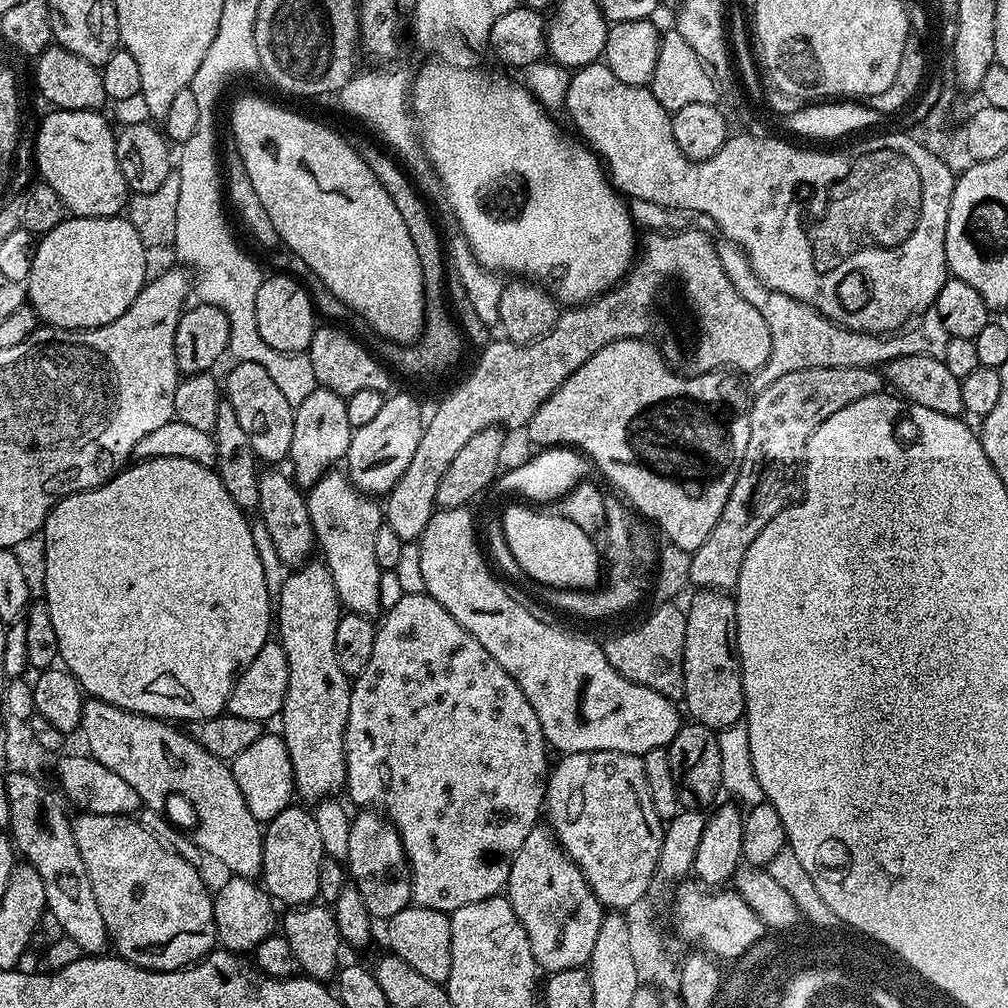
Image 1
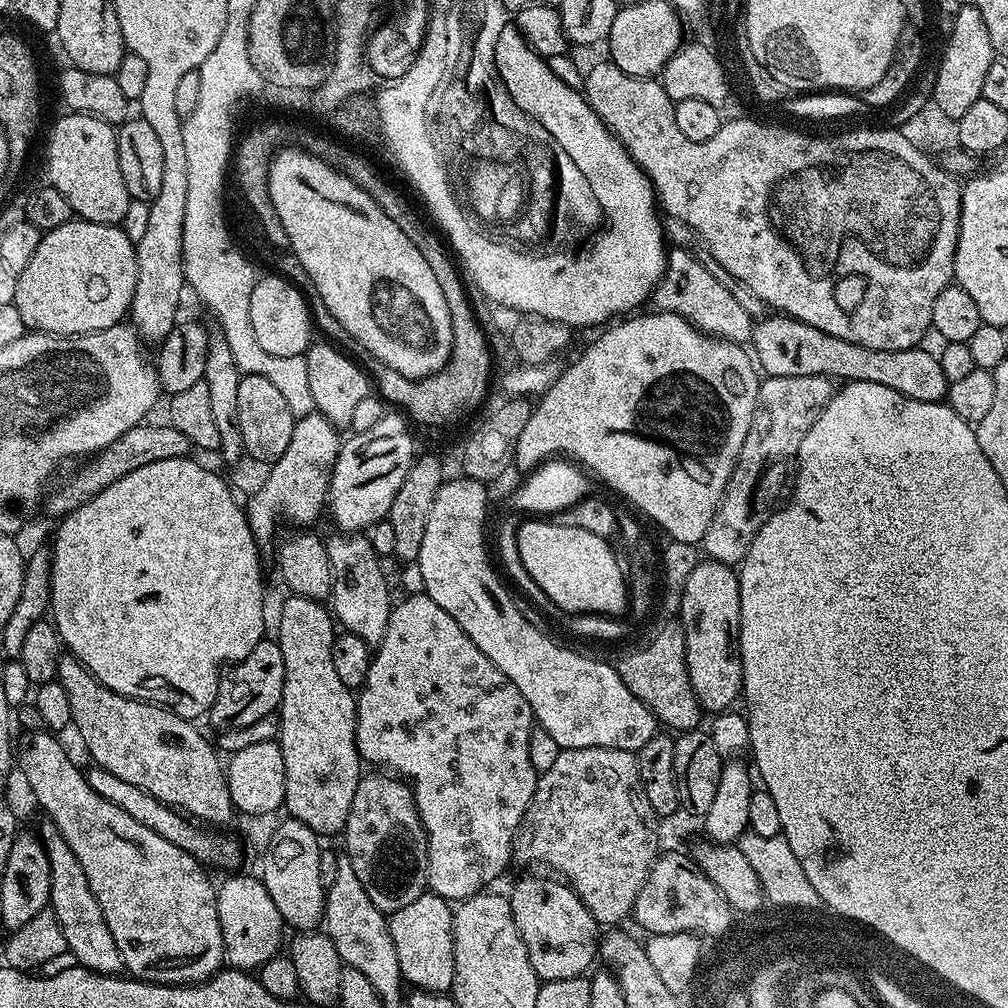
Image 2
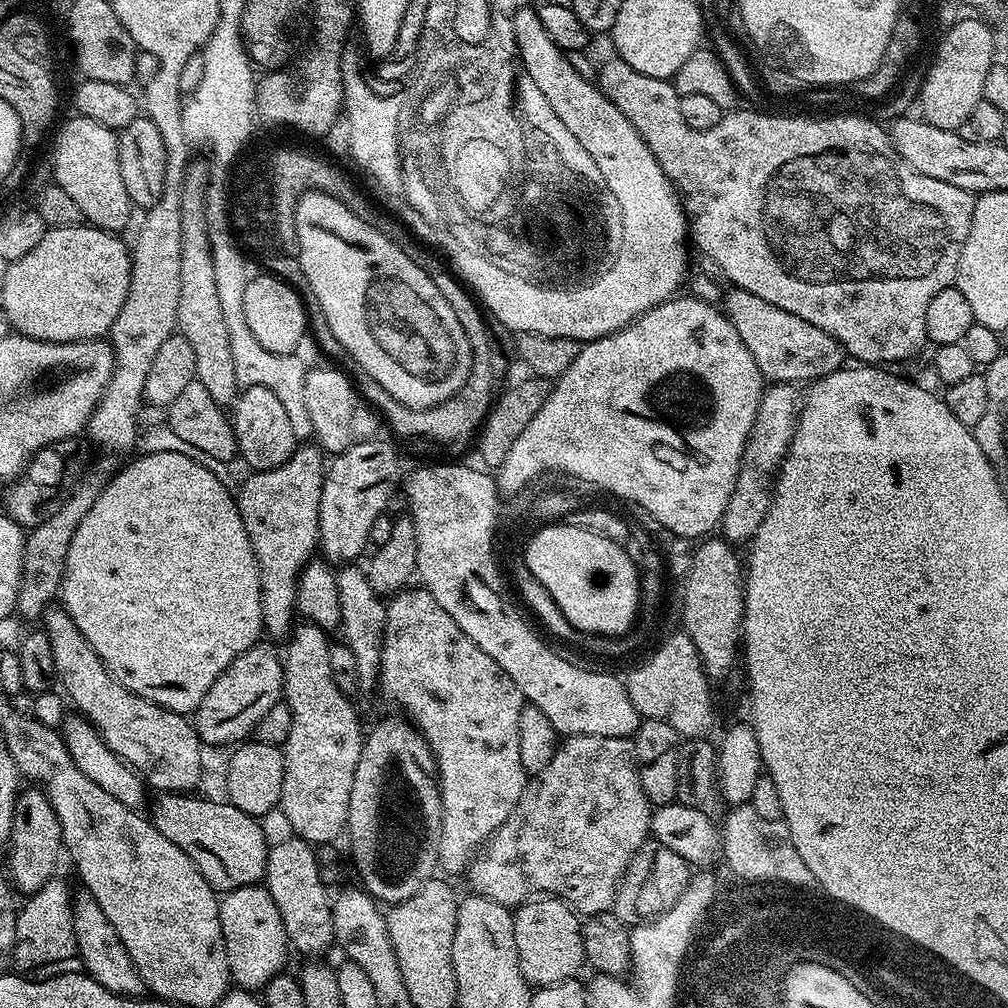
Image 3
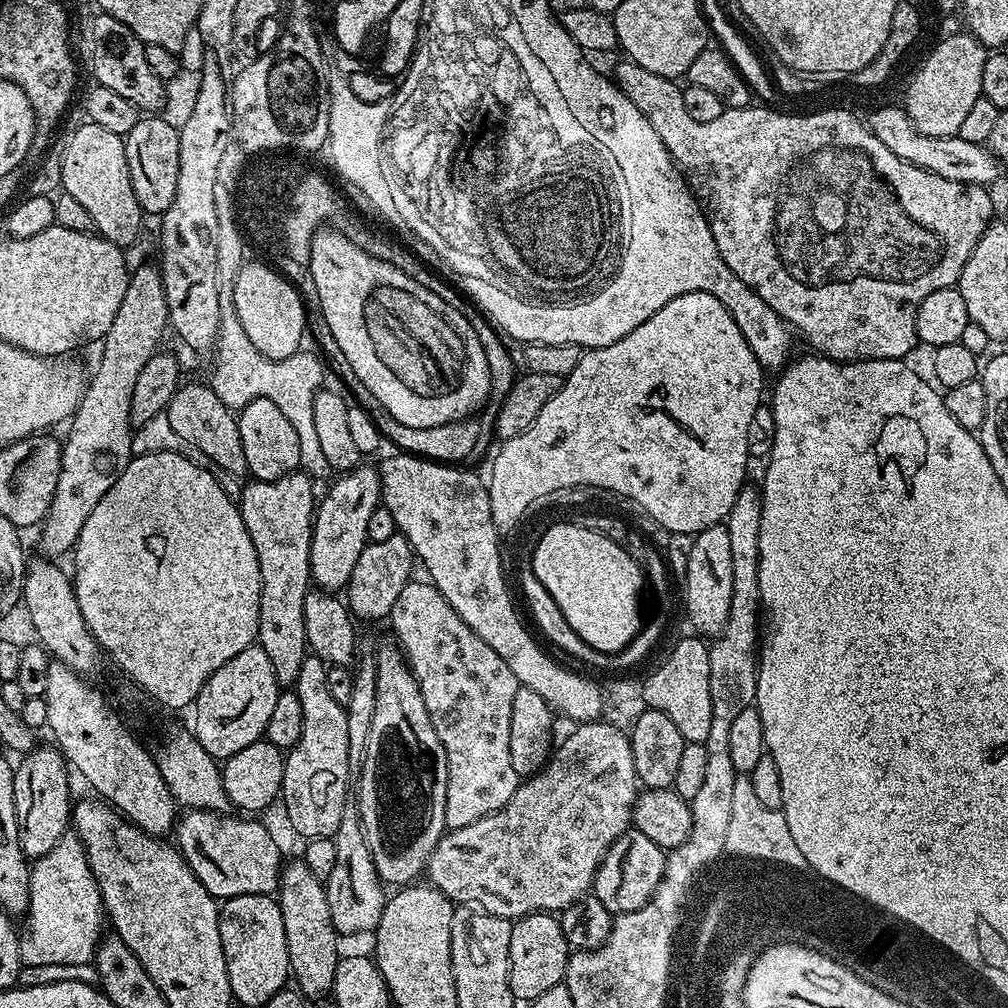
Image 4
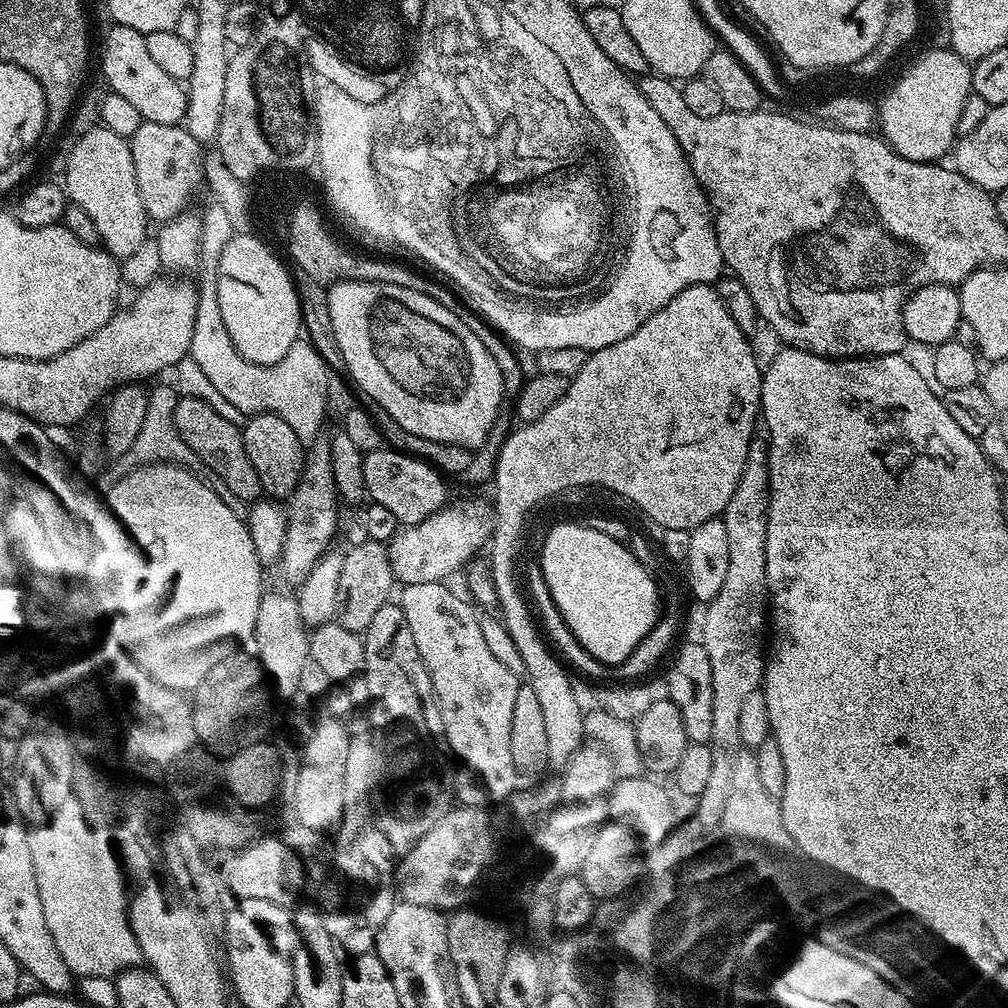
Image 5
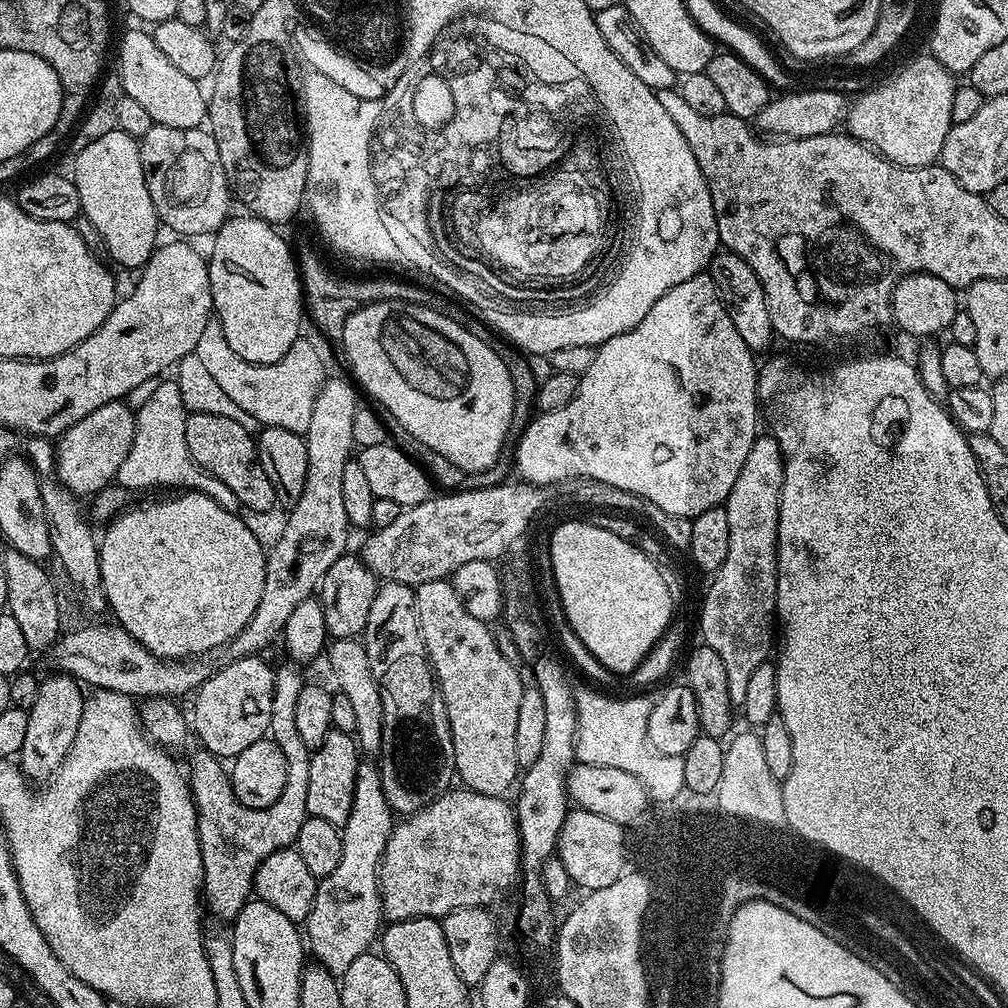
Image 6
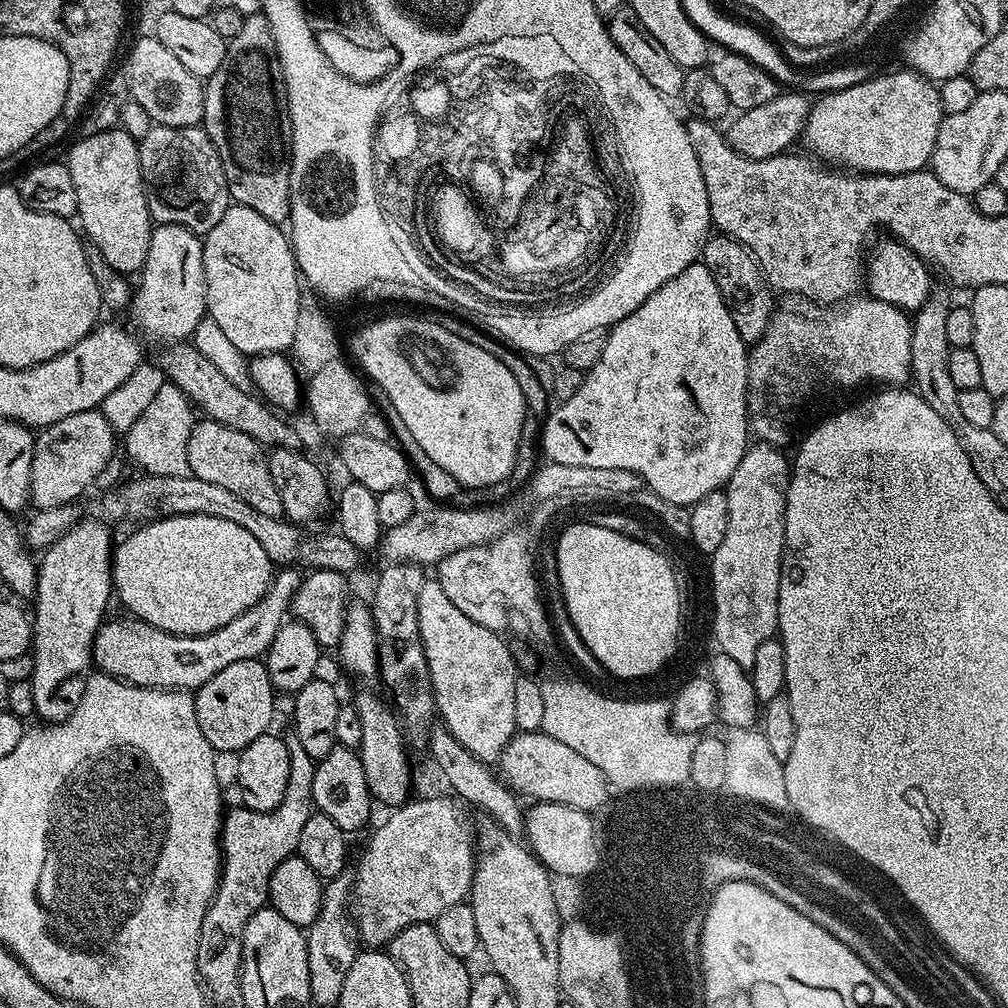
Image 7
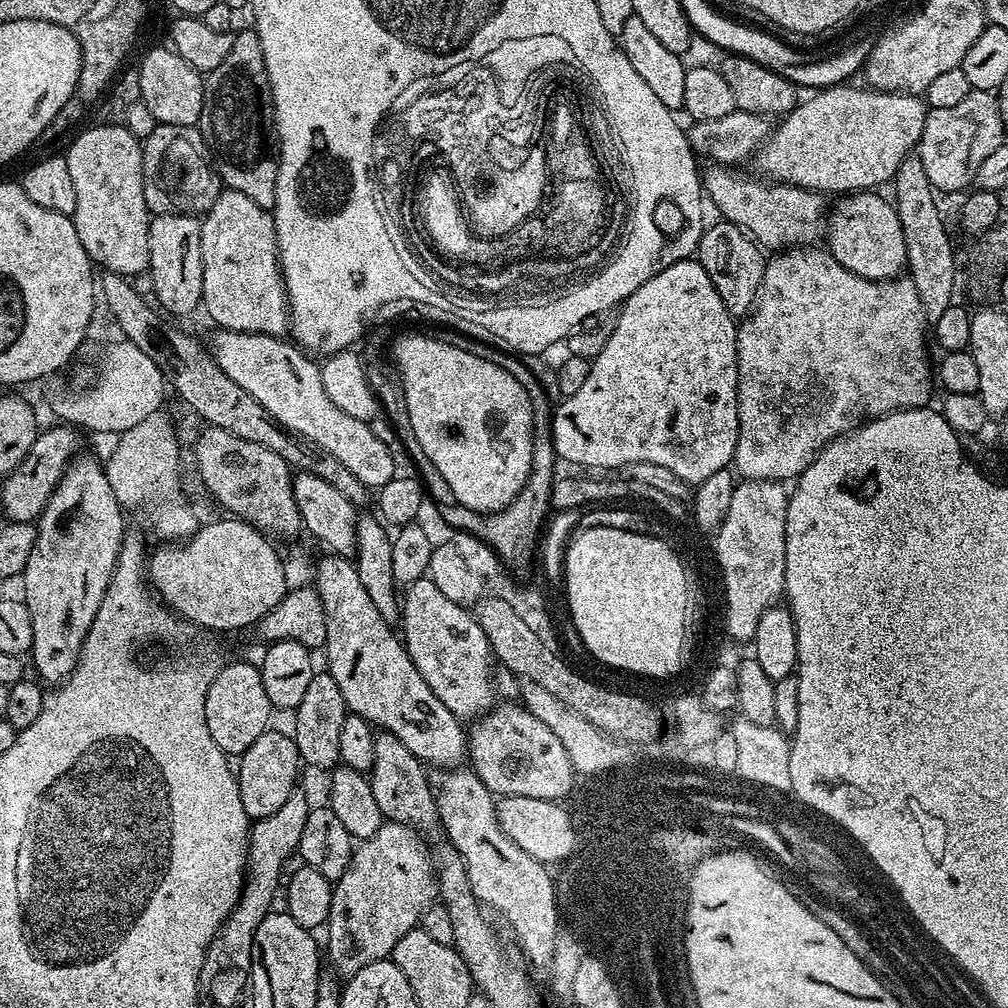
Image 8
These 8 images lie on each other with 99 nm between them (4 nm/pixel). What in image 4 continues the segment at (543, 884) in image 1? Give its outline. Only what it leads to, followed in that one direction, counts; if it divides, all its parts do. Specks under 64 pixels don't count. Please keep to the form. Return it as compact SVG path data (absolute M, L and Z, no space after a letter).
M551 912L519 917L510 930L510 978L508 988L517 1001L537 1000L546 990L564 982L570 949L559 919Z

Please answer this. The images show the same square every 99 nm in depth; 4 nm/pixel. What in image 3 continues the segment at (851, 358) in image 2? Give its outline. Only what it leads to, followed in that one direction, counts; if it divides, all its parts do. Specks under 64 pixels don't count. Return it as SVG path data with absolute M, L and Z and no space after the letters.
M729 287L722 300L722 308L728 321L738 330L742 342L746 342L746 350L750 350L754 362L758 362L758 370L765 381L800 386L845 367L844 347L833 336L826 334L826 330L818 330L818 326L798 318L798 314L790 314L790 310L782 310L782 306L774 306L758 298L758 294Z

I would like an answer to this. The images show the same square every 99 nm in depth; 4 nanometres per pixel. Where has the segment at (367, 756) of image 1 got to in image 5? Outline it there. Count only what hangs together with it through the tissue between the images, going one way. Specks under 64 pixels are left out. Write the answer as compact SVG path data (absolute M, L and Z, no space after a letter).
M444 582L403 585L398 592L398 603L406 614L410 634L414 634L418 654L422 654L426 670L430 670L452 755L480 779L480 788L464 788L461 792L459 789L459 799L461 796L464 799L461 801L471 801L476 806L483 805L487 796L507 801L517 791L518 773L510 744L514 702L522 684L488 645L488 636L476 617L477 609L448 586Z

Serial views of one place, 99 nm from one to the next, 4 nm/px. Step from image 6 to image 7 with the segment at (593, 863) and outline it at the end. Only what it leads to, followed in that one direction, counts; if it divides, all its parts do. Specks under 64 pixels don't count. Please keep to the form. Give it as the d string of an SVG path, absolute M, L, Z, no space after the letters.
M536 802L531 806L533 808L528 808L524 817L524 831L527 847L536 859L552 874L591 877L597 869L593 865L596 852L595 848L592 848L591 829L587 823L590 816L587 813L573 814L574 806L543 802Z

